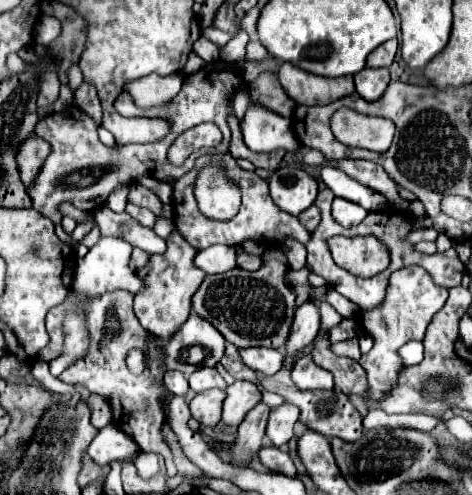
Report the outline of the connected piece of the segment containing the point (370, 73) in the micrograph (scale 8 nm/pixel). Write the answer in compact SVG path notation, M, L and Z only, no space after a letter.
M363 68L361 72L355 74L355 88L369 102L379 100L387 86L389 86L389 70L387 68L377 68L377 70Z

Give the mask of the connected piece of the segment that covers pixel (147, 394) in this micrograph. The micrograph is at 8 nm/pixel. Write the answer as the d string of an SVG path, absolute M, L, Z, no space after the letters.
M127 290L107 292L99 298L95 298L89 304L87 312L89 312L87 328L91 334L91 348L85 358L77 360L71 368L67 368L63 372L61 380L65 384L87 386L91 392L105 396L115 414L113 424L117 428L121 428L127 436L131 436L143 452L161 454L165 458L167 472L173 472L171 476L175 476L175 464L173 464L171 450L167 448L167 444L163 442L163 436L161 436L161 426L165 422L165 412L163 412L163 404L161 404L163 390L153 384L149 370L143 372L141 376L133 376L129 372L129 368L125 366L125 358L131 348L141 348L145 352L145 356L149 358L147 348L145 348L147 332L141 328L139 320L133 314L133 294Z

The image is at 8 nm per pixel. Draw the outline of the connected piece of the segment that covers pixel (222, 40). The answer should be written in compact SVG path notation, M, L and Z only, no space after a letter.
M207 28L207 30L203 30L203 36L205 38L209 38L213 44L217 44L217 46L225 46L233 36L229 36L227 32L221 32L221 30L217 30L217 28Z

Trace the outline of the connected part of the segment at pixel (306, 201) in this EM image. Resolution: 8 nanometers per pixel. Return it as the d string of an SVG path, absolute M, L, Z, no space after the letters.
M299 164L281 166L269 178L269 196L281 210L293 216L307 210L315 202L317 192L317 180Z

